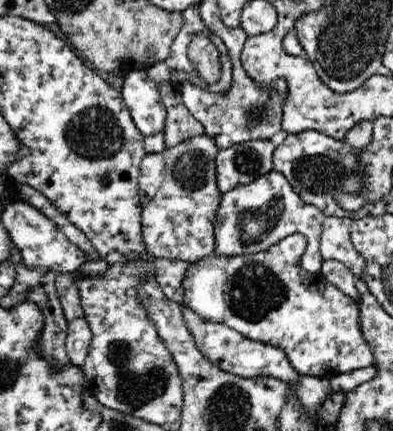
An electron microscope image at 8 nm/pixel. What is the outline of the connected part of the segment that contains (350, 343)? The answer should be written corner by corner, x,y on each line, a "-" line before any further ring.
290,234
267,250
255,254
215,256
214,253
191,263
183,280
183,304
199,317
224,324
254,341
280,348
291,366
300,374
325,377
345,374
360,368
375,367
373,349
361,334
358,303
344,292
333,292
326,284
321,292
315,284
315,276
300,267
301,255
307,248
307,238
302,234

